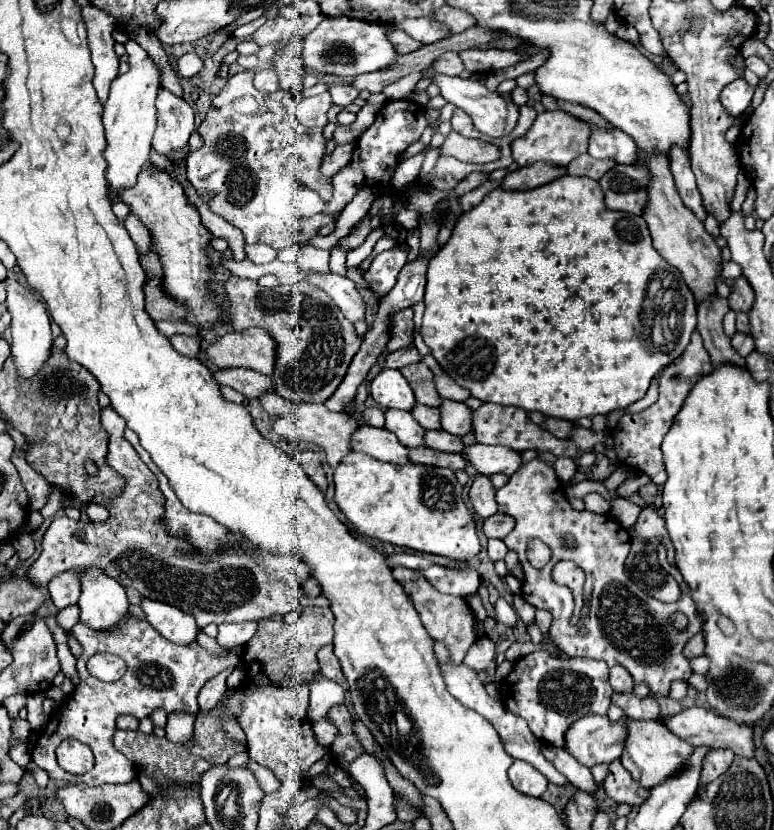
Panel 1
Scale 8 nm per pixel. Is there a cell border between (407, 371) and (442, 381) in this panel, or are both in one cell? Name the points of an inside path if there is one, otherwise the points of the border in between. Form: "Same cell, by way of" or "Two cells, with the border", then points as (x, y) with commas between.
Two cells, with the border (421, 361), (424, 362), (429, 367), (429, 370), (431, 370), (431, 372), (433, 373), (433, 382), (435, 383), (440, 398)

